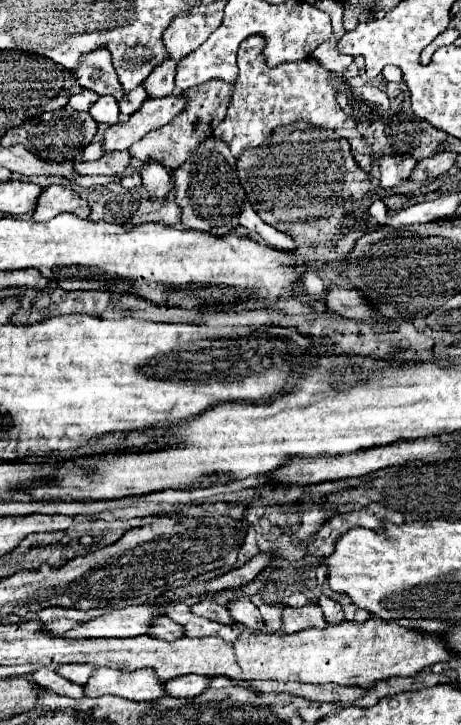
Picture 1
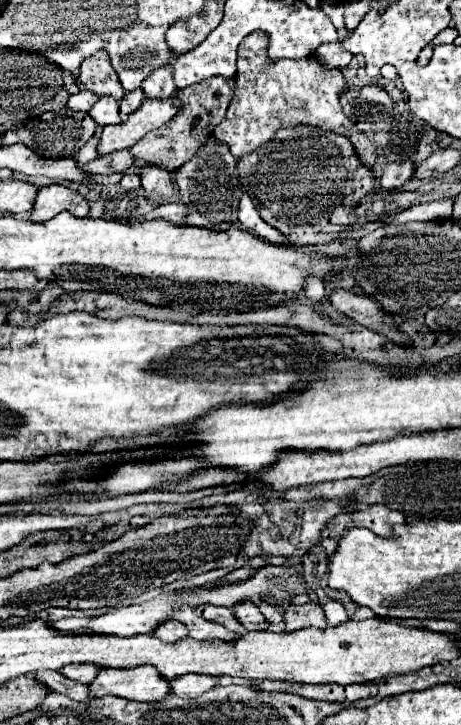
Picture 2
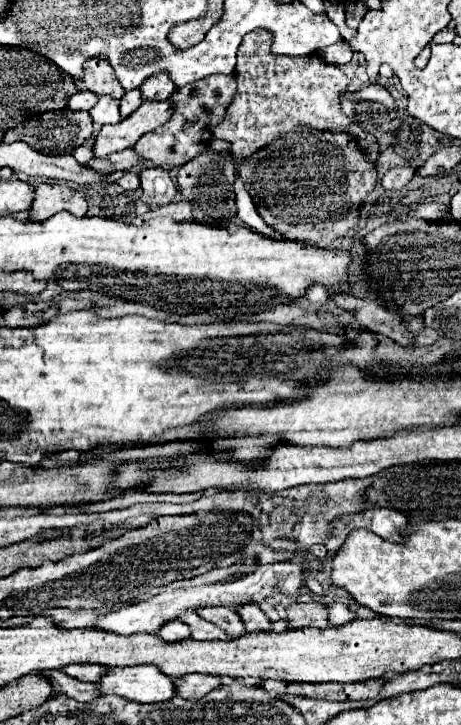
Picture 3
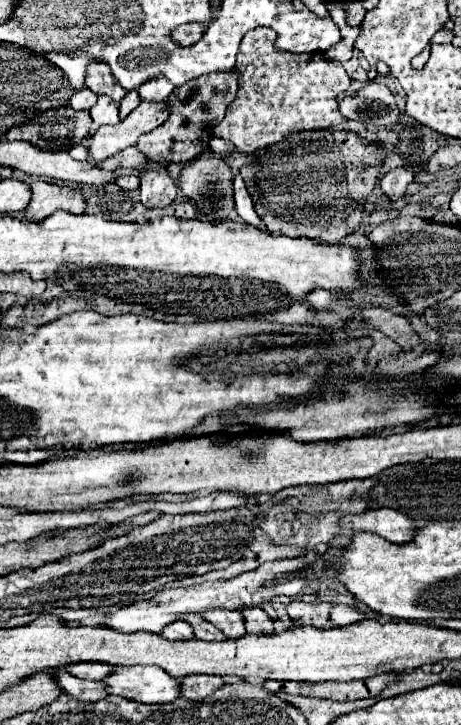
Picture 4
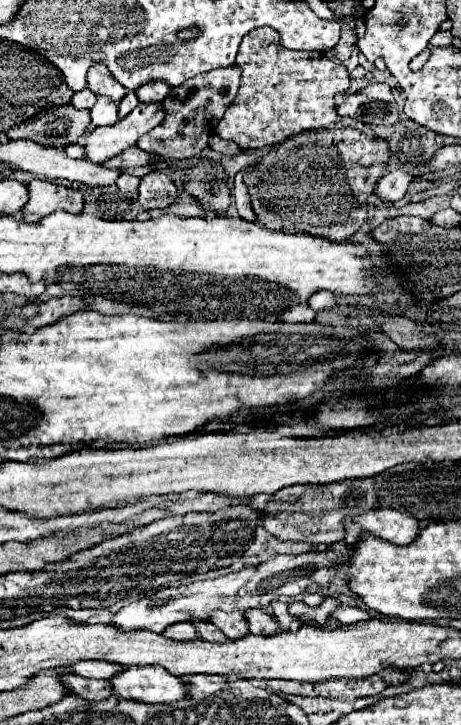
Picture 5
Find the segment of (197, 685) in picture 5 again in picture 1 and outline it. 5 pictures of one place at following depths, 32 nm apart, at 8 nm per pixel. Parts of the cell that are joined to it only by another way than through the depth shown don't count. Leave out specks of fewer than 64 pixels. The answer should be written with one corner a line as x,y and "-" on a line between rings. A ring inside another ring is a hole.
186,674
186,676
176,676
164,684
164,690
168,696
174,698
194,698
200,692
208,688
210,678
206,676
196,676
196,674

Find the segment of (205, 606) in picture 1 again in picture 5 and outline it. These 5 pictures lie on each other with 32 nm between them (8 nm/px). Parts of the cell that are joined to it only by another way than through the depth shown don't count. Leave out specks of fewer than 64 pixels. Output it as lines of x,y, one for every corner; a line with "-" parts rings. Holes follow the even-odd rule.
214,610
208,614
208,622
212,622
216,628
220,628
230,640
236,640
244,634
248,634
246,628
246,620
242,612
222,612
222,610

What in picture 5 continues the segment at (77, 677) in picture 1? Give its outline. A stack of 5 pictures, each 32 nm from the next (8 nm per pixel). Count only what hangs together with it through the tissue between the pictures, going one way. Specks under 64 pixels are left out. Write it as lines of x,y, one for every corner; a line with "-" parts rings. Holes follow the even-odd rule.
92,660
92,662
80,662
80,664
72,664
70,666
70,672
76,674
76,676
82,676
82,678
108,678
112,676
112,672
118,672
120,668
116,668
116,664
104,664
104,662
98,662
98,660

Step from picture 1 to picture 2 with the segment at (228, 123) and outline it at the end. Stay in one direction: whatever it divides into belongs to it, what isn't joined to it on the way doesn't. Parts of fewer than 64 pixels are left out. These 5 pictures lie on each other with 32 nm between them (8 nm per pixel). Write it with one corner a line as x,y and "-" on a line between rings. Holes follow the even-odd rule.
252,32
240,42
238,48
234,98
228,106
226,118
214,128
214,136
230,146
232,156
242,158
244,154
268,142
280,128
296,124
310,124
324,130
354,126
338,102
338,96
346,84
346,78
340,70
326,70
314,56
304,60
270,62
266,48
268,36
264,36
264,32

